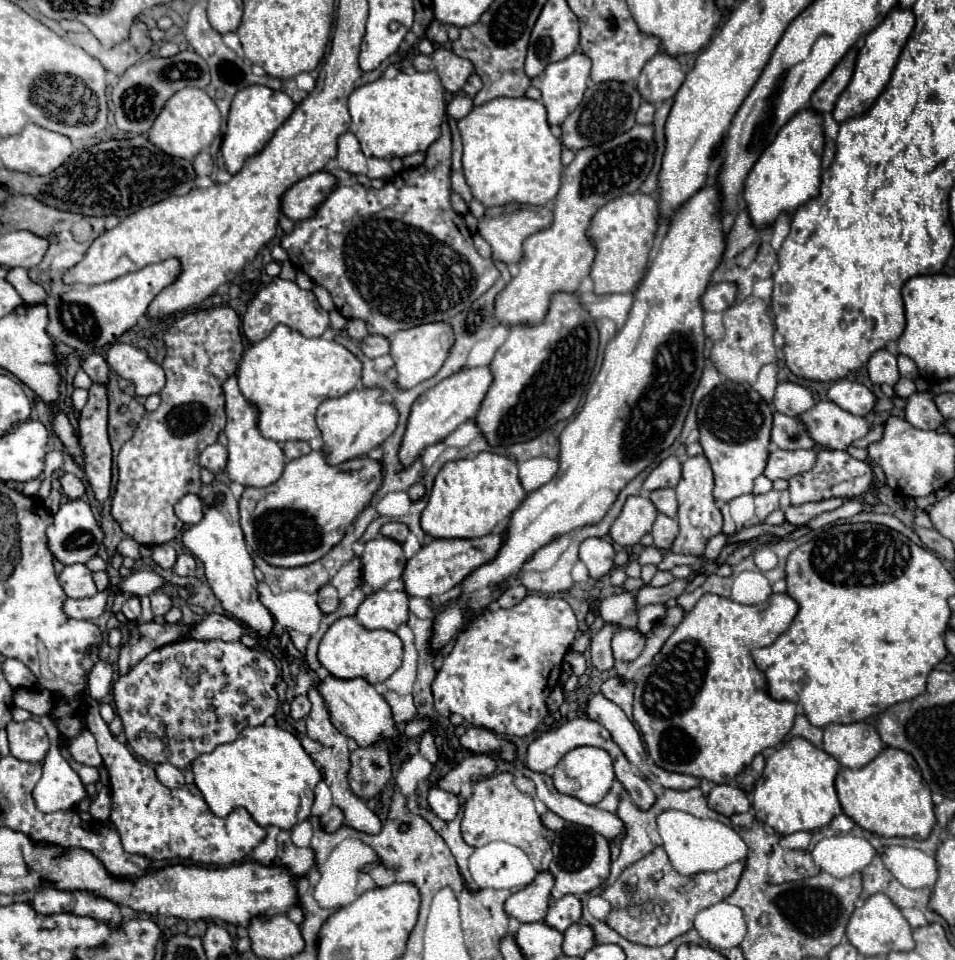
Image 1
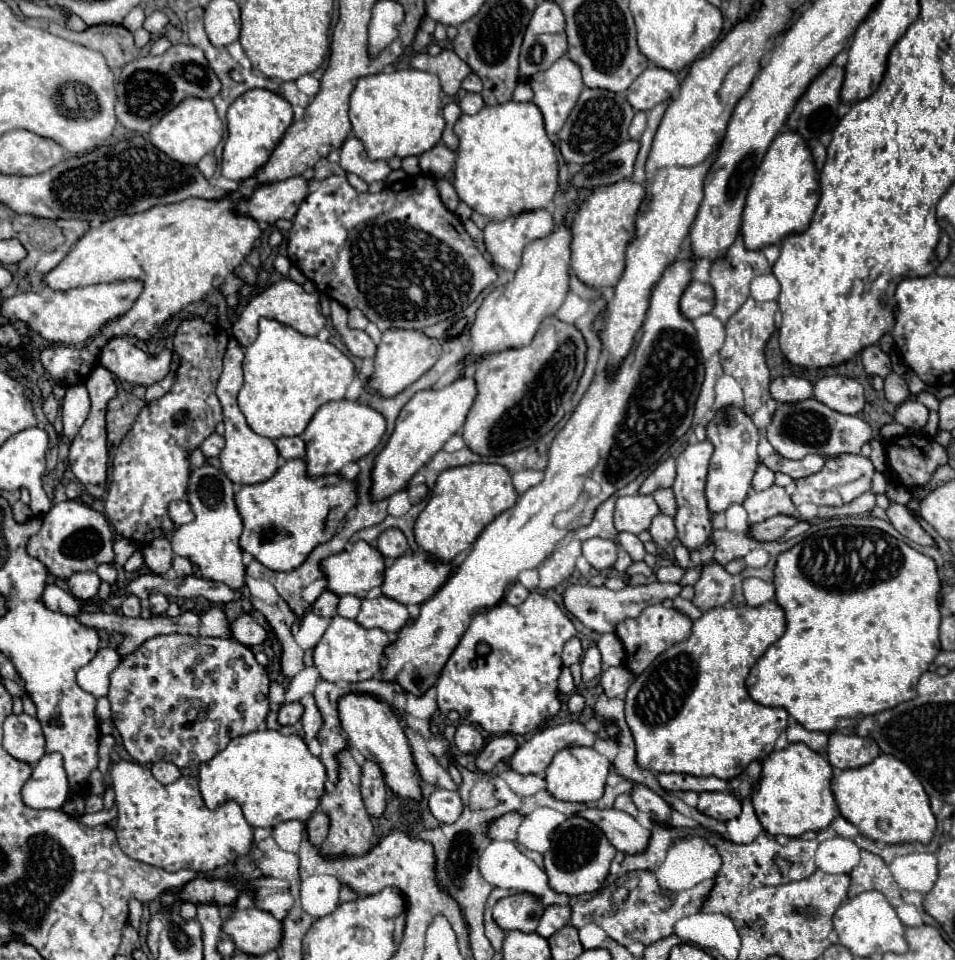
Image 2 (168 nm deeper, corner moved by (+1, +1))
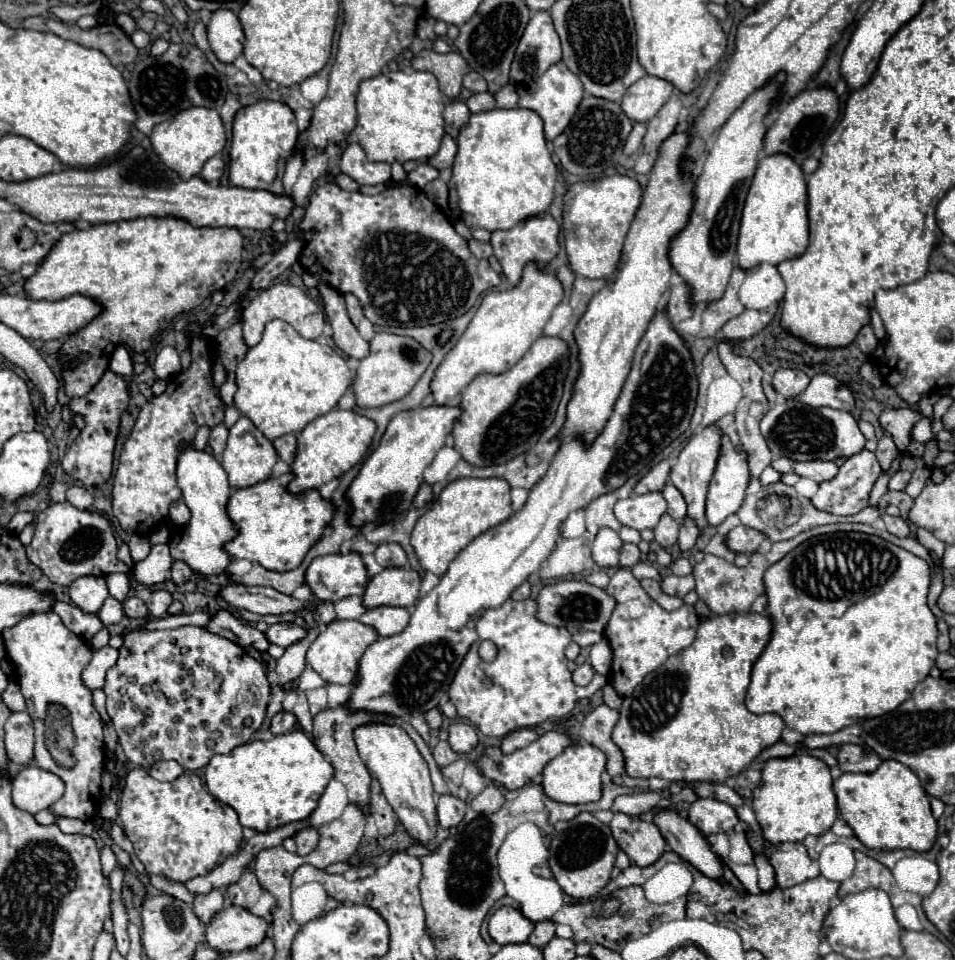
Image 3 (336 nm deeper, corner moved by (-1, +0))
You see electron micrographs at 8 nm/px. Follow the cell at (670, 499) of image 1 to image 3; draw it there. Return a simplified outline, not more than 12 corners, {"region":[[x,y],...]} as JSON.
{"region":[[667,484],[661,490],[667,500],[667,514],[675,520],[685,518],[687,504],[681,492]]}

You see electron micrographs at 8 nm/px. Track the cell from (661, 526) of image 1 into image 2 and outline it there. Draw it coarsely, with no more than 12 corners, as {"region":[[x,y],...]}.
{"region":[[653,517],[649,527],[659,547],[669,547],[677,537],[673,517]]}

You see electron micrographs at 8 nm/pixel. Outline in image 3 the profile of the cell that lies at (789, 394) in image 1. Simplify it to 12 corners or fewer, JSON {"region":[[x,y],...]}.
{"region":[[777,370],[773,388],[795,398],[809,386],[801,370]]}

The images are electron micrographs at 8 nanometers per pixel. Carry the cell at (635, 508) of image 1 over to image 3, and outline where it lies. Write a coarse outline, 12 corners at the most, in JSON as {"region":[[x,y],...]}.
{"region":[[661,492],[633,494],[615,504],[615,518],[641,532],[655,528],[667,502]]}

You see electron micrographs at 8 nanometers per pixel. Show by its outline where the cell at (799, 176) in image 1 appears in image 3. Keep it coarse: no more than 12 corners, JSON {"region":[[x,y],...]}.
{"region":[[763,156],[749,188],[739,266],[807,248],[801,166]]}

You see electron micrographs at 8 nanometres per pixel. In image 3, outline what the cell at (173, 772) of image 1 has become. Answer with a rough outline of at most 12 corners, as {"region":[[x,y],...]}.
{"region":[[157,762],[149,774],[173,782],[183,774],[177,762]]}

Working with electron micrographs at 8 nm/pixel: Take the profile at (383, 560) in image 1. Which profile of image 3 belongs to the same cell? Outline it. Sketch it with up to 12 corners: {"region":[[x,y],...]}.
{"region":[[359,552],[319,556],[305,584],[321,602],[363,596]]}

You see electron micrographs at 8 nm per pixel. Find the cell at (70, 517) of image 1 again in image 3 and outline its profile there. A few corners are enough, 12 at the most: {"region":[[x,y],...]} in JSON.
{"region":[[69,502],[37,516],[27,558],[59,586],[129,572],[109,520]]}

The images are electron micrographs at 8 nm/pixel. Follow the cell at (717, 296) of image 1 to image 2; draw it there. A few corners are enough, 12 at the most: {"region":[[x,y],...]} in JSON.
{"region":[[691,281],[679,309],[693,321],[711,311],[715,295],[709,283]]}

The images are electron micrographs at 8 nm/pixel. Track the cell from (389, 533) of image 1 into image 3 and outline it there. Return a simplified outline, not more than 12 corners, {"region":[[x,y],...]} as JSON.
{"region":[[395,542],[379,544],[375,560],[381,566],[407,566],[405,550]]}

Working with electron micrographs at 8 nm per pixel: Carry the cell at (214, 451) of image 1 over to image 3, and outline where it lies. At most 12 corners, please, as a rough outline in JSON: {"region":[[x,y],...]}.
{"region":[[225,424],[211,430],[209,448],[221,458],[229,430]]}

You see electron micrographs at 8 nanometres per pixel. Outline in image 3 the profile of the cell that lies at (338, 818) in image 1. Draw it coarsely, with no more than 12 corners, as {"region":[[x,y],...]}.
{"region":[[303,828],[297,836],[297,852],[301,856],[317,848],[317,828]]}

